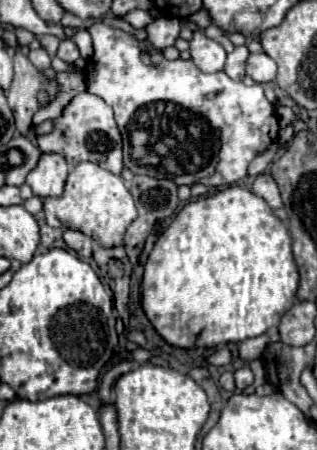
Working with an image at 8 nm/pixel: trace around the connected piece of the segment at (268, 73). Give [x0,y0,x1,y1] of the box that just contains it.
[247,52,277,84]

